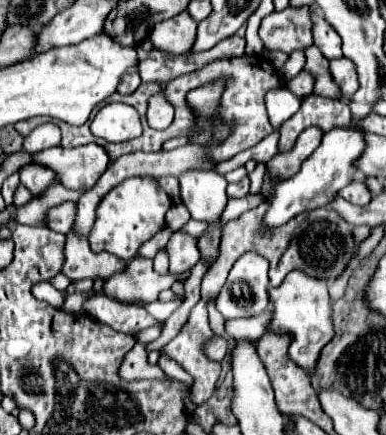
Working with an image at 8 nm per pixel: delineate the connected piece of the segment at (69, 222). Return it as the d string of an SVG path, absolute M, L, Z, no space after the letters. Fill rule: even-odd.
M63 202L61 206L51 208L47 214L47 228L67 234L73 226L73 220L75 220L75 208L77 208L75 202Z

